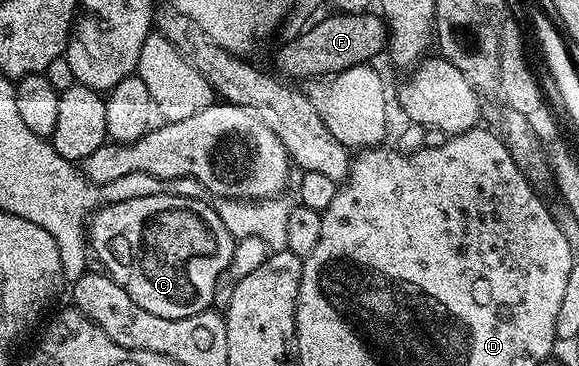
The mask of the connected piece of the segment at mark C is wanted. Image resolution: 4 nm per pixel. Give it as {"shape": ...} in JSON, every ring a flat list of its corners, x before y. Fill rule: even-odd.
{"shape":[[162,191,101,206,88,222,87,245,92,256,94,253,101,260,100,268,119,283,119,287,127,291,143,311,151,311,151,315,159,315,163,319,183,319,202,313,214,304,217,284,225,268,232,263,238,242,231,231,223,227,223,219,219,219,210,202,208,205,205,199,176,197,171,192]]}

